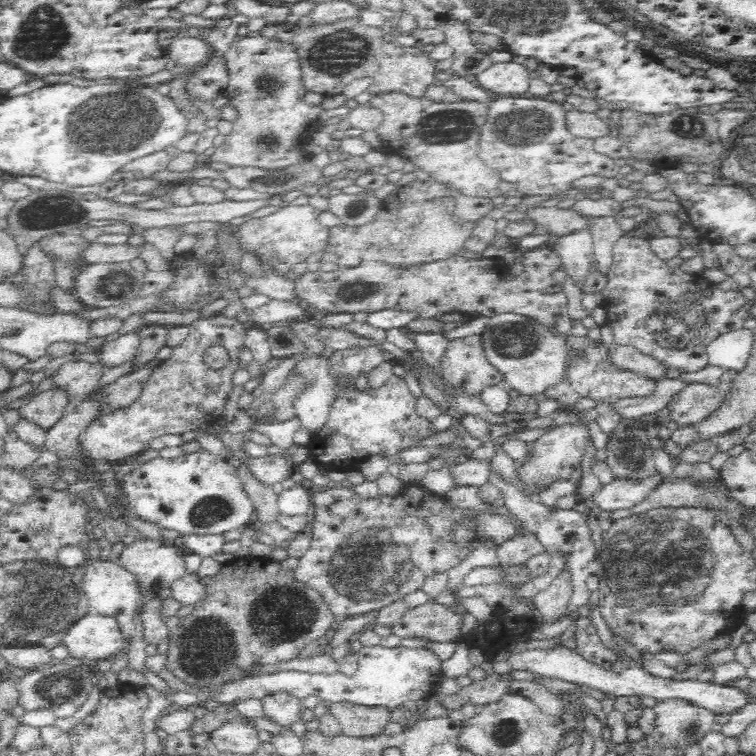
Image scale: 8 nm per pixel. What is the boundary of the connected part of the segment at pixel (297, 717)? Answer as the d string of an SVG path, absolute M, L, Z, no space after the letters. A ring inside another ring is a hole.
M286 692L266 696L261 700L263 715L280 728L290 727L301 720L302 701Z

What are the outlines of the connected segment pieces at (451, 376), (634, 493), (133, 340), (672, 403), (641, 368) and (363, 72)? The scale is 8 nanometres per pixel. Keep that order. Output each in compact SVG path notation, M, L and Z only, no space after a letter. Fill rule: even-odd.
M481 335L449 341L442 356L442 369L448 383L477 394L491 384L503 384L502 376L490 366L481 345Z
M660 475L652 476L648 480L640 480L640 482L614 479L612 482L602 484L590 496L589 503L598 511L606 510L610 513L615 510L630 508L644 500L644 497L650 494L650 491L660 483L662 483Z
M134 331L126 333L102 346L101 353L98 354L99 363L104 369L118 368L134 358L138 347L137 333Z
M706 383L684 385L668 401L666 410L669 419L680 427L696 426L720 408L725 397L720 395L715 386Z
M612 345L606 351L609 361L620 370L634 371L661 380L667 366L632 345Z
M344 17L328 24L315 23L310 28L303 29L286 24L279 25L277 28L265 25L258 31L258 36L276 39L292 46L301 70L302 84L307 91L321 94L325 99L341 94L354 80L364 76L374 78L373 87L368 89L372 96L384 92L398 92L412 98L425 97L428 88L437 80L437 70L434 69L435 62L429 58L429 53L424 51L423 44L404 47L404 44L399 44L393 38L384 35L382 28L366 26L360 23L358 18Z

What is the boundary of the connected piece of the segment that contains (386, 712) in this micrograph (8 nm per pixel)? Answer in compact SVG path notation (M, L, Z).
M350 702L329 704L339 724L342 725L342 732L351 737L364 738L382 733L386 725L391 722L391 709L386 706L361 706Z

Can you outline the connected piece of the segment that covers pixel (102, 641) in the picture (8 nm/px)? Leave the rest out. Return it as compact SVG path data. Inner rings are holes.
M88 612L70 628L63 644L72 658L93 664L98 660L110 661L122 656L128 648L128 638L115 616Z

